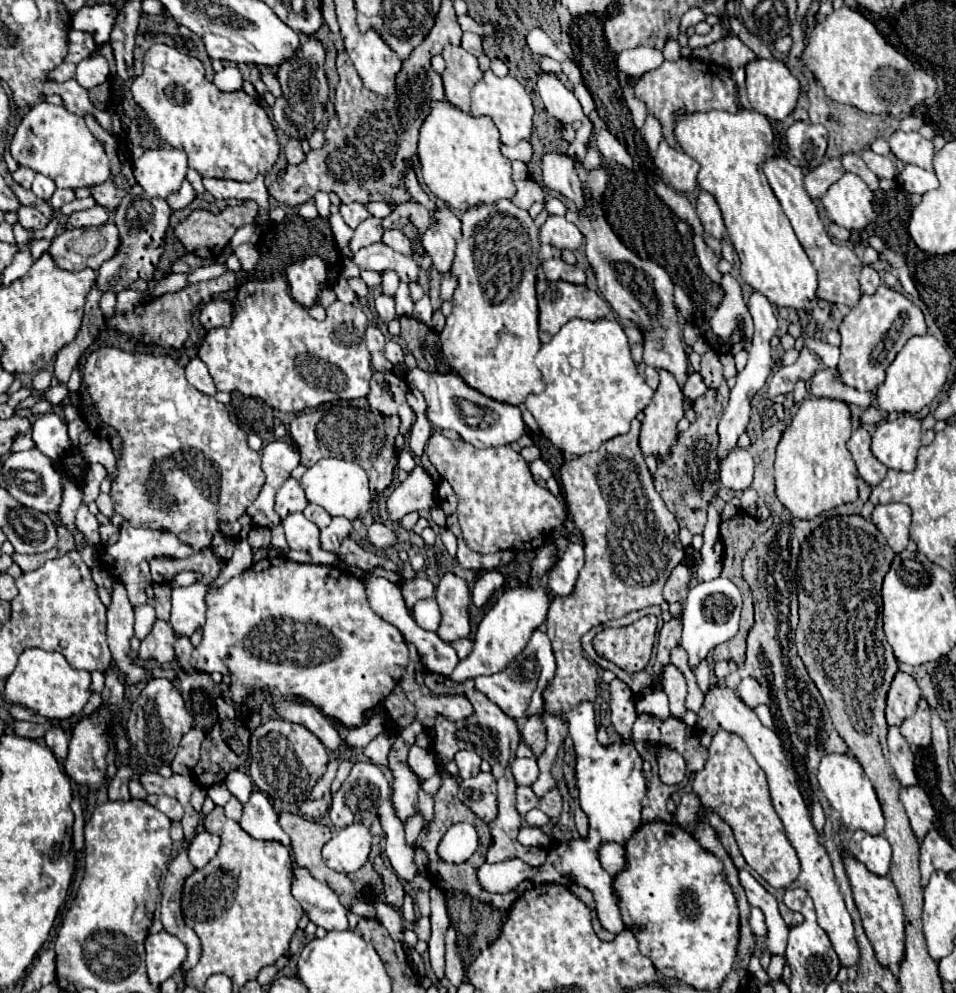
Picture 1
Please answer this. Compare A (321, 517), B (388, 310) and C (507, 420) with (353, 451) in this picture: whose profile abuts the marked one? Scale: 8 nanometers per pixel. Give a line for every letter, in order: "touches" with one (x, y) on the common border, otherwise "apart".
A: apart
B: apart
C: apart

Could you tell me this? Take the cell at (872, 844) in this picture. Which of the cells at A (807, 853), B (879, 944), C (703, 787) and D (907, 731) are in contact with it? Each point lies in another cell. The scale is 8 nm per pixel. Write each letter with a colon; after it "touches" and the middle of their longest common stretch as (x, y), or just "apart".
A: apart
B: touches (867, 868)
C: apart
D: apart

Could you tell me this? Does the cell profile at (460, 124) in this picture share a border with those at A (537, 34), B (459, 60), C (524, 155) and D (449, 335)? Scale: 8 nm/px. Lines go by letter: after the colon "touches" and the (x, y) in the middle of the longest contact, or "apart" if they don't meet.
A: apart
B: touches (457, 107)
C: touches (503, 154)
D: touches (486, 205)

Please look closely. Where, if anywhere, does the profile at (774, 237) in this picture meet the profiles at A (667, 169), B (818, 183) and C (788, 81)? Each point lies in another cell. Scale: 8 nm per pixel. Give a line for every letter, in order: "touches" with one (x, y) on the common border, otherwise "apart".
A: touches (695, 161)
B: apart
C: touches (762, 114)

